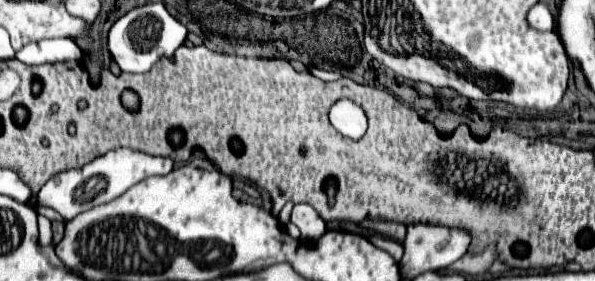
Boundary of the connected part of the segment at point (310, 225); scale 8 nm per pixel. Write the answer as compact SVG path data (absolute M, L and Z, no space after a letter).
M306 203L294 205L290 221L298 225L298 229L302 231L302 239L304 241L318 241L326 233L324 219Z

